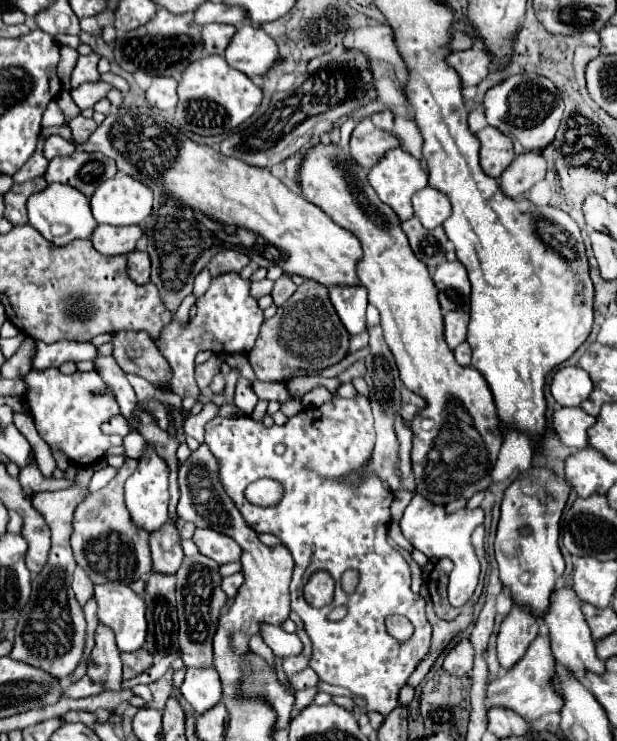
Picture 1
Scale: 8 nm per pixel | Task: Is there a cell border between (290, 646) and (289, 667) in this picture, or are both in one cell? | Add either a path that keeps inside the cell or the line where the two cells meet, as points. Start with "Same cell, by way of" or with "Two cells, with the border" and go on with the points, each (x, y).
Two cells, with the border (284, 661), (286, 661), (286, 658), (289, 657), (300, 656), (300, 654), (302, 653), (303, 642), (300, 640), (300, 637), (297, 635), (297, 633)

